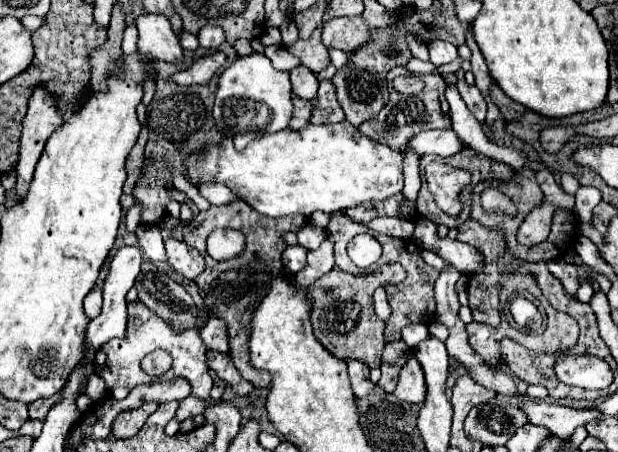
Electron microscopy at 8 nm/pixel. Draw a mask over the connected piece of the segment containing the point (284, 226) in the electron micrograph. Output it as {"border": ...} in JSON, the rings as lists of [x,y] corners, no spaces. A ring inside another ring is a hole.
{"border":[[[231,202],[229,204],[229,228],[235,228],[239,232],[243,232],[245,236],[245,252],[239,254],[237,258],[231,258],[227,262],[217,262],[207,254],[207,234],[209,232],[197,232],[197,218],[183,226],[183,240],[191,246],[195,246],[203,256],[205,256],[205,264],[207,268],[203,270],[203,274],[199,274],[195,278],[195,284],[199,288],[199,294],[203,298],[205,308],[227,322],[229,326],[229,356],[233,358],[237,370],[241,372],[241,376],[245,380],[249,380],[251,384],[255,384],[257,388],[267,388],[271,384],[271,378],[267,372],[255,370],[249,364],[249,320],[253,310],[257,308],[259,300],[265,296],[267,288],[269,288],[269,270],[271,274],[285,274],[285,268],[281,264],[281,252],[285,250],[285,242],[281,240],[283,232],[297,232],[307,220],[301,214],[291,214],[289,218],[265,218],[263,214],[257,214],[255,210],[251,210],[251,206],[247,206],[245,202]]]}

